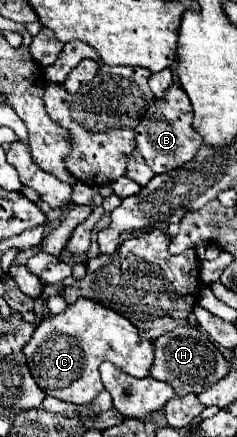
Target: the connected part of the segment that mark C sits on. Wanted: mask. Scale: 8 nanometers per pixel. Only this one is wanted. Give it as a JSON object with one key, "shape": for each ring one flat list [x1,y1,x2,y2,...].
{"shape":[[78,299,64,313,44,317,32,339,24,345,24,353,38,387,66,403,90,403,98,397,104,389,98,367,104,361,114,363,132,377,148,377,154,363,154,345,142,341,128,319,90,299]]}

